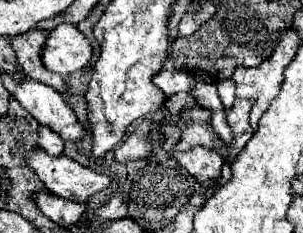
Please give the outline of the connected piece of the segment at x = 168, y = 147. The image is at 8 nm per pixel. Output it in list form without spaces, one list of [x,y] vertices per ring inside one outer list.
[[[178,130],[168,132],[168,138],[162,144],[164,150],[168,152],[168,156],[178,160],[206,188],[214,188],[216,186],[216,178],[220,178],[220,170],[224,166],[222,156],[216,154],[216,150],[208,150],[208,148],[202,148],[202,146],[196,146],[196,148],[188,150],[188,152],[174,152],[172,146],[178,142],[176,140],[176,132]]]

